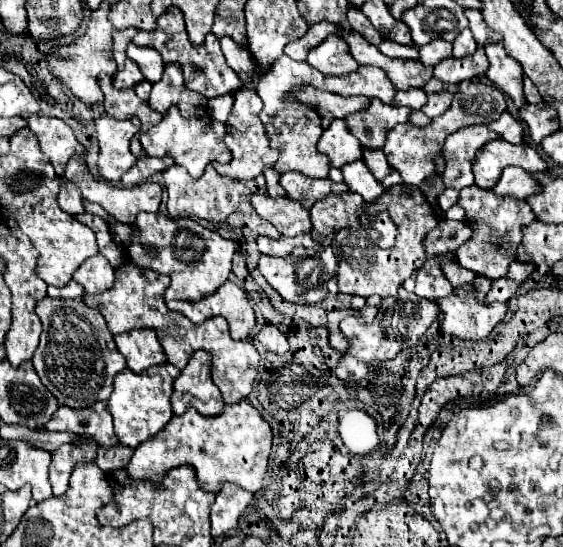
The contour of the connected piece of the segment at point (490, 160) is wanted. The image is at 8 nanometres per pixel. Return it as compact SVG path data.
M503 139L487 143L479 153L475 161L475 183L481 189L493 189L497 185L497 179L501 177L501 171L509 165L523 167L529 173L545 173L547 161L527 143L523 145L511 145Z

